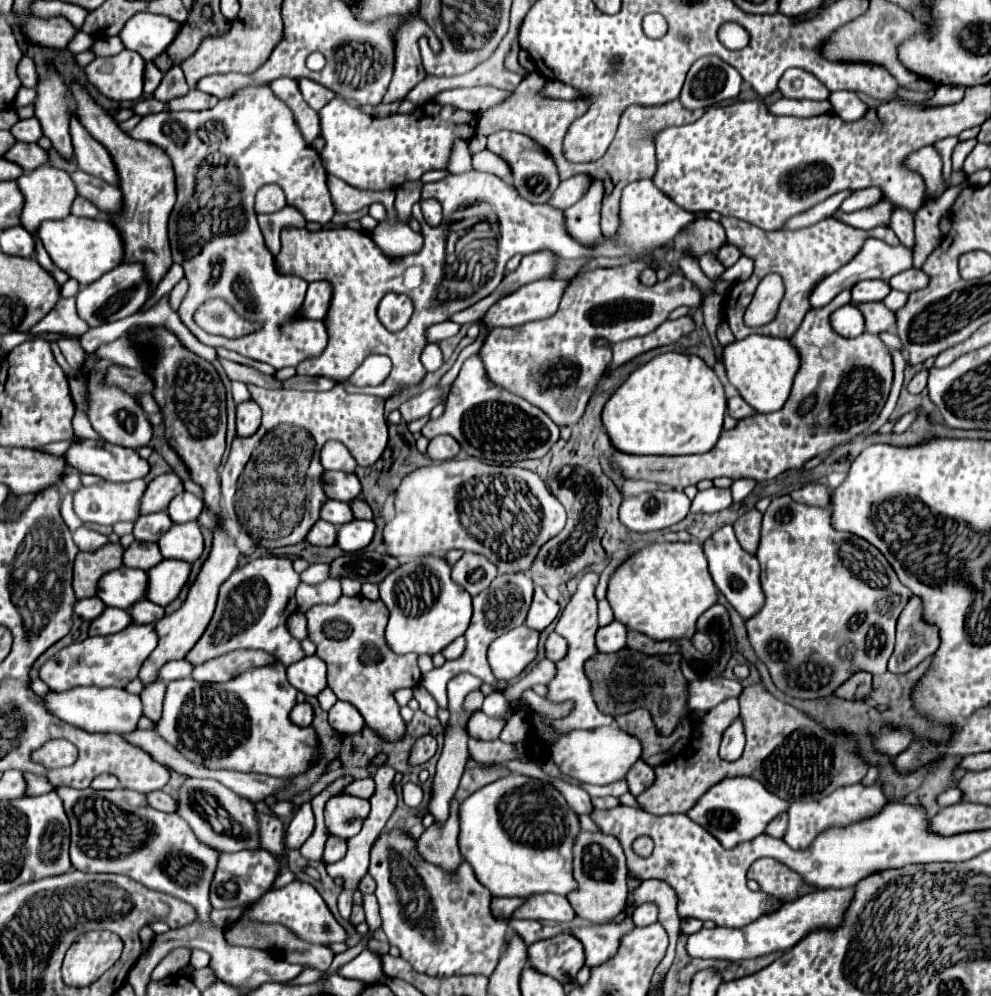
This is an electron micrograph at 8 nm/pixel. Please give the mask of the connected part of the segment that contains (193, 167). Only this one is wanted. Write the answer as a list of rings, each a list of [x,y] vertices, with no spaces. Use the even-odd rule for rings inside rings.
[[[268,85],[246,87],[234,97],[218,101],[218,105],[208,111],[162,111],[146,115],[128,133],[134,139],[158,145],[174,163],[178,201],[172,209],[168,231],[172,259],[184,267],[190,283],[178,309],[184,325],[204,345],[234,349],[244,357],[270,363],[276,369],[296,367],[300,361],[318,357],[328,345],[326,327],[322,321],[306,319],[298,313],[308,283],[300,277],[276,271],[274,255],[266,249],[254,211],[256,191],[266,183],[278,183],[285,193],[287,205],[297,208],[307,221],[326,225],[334,215],[320,155],[302,139],[290,109],[272,95]],[[212,137],[226,137],[226,145],[222,147],[226,147],[230,169],[226,171],[224,185],[198,191],[196,175],[212,153],[210,141],[216,141]],[[216,297],[222,297],[240,317],[258,323],[260,329],[238,339],[210,335],[204,329],[198,329],[198,325],[194,325],[194,313],[206,299]]]

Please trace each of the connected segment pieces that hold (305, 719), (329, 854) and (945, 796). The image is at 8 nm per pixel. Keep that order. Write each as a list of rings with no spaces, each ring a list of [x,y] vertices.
[[[298,703],[292,713],[290,713],[290,719],[296,723],[296,725],[302,725],[302,727],[308,727],[312,725],[314,721],[314,709],[310,703]]]
[[[330,835],[326,849],[324,849],[324,863],[328,865],[328,863],[334,863],[334,861],[340,861],[344,855],[346,855],[346,841]]]
[[[958,787],[948,789],[948,791],[944,791],[944,793],[938,797],[938,803],[940,803],[942,807],[948,807],[948,805],[954,805],[954,803],[960,803],[960,801],[964,801],[964,793],[962,793]]]

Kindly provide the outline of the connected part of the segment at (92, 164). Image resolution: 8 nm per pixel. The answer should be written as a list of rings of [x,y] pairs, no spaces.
[[[72,115],[70,119],[70,135],[78,167],[102,181],[108,181],[110,185],[118,185],[118,173],[114,169],[114,161],[108,149],[90,137],[90,133],[80,125],[76,115]]]

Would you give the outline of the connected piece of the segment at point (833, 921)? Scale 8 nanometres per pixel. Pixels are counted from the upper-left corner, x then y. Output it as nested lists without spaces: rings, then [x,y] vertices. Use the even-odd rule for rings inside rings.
[[[826,889],[802,895],[790,903],[784,903],[774,913],[766,913],[752,921],[746,927],[730,929],[730,927],[714,927],[714,929],[700,929],[698,933],[688,937],[686,951],[690,957],[698,959],[724,959],[724,961],[742,961],[750,957],[768,955],[774,951],[786,951],[796,945],[806,933],[820,929],[820,927],[834,927],[842,921],[844,909],[850,903],[852,889]]]

